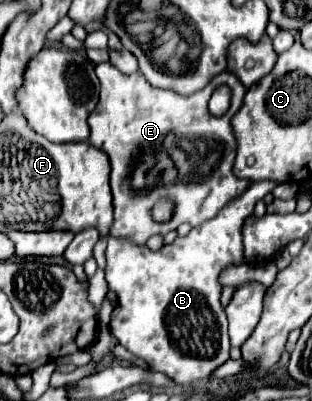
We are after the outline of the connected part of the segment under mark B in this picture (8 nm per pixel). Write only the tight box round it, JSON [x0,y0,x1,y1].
[105,182,277,384]

